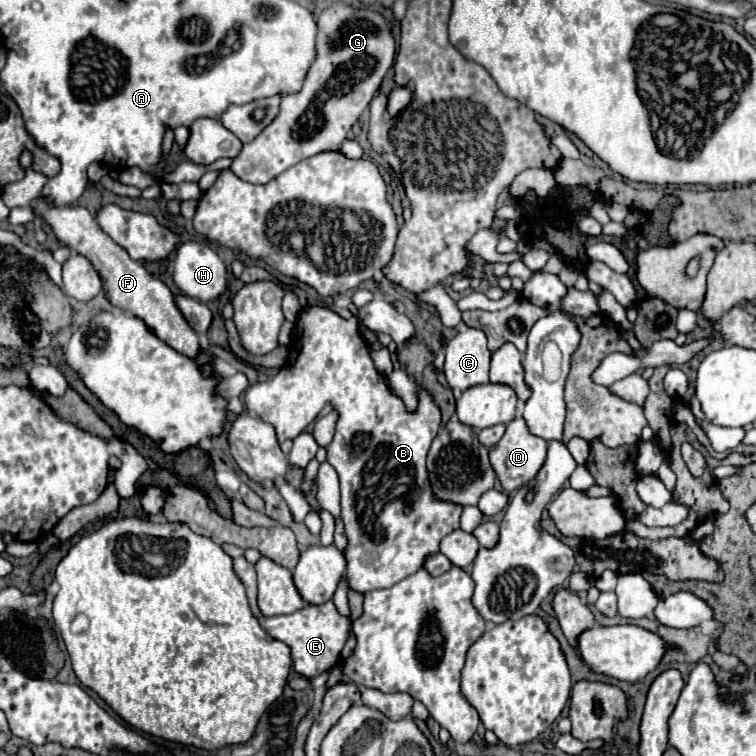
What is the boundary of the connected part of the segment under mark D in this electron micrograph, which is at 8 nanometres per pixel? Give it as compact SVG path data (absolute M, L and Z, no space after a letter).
M518 401L515 418L507 424L507 432L503 434L503 438L493 444L489 448L489 458L491 458L491 466L501 482L501 486L511 492L511 490L517 490L521 488L523 484L531 482L537 472L541 470L541 466L545 464L547 460L547 442L545 440L539 440L539 436L533 436L525 424L523 418L524 402Z

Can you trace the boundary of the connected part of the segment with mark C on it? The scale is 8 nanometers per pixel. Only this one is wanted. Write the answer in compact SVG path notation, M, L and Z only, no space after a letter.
M467 328L447 344L445 378L453 390L467 390L489 382L491 352L483 330Z

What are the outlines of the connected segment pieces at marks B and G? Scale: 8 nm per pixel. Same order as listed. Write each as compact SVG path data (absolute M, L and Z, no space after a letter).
M309 306L299 314L297 334L291 344L295 344L295 348L279 374L247 390L247 412L273 424L279 442L283 442L299 436L323 410L325 400L333 402L339 420L333 442L329 444L329 464L337 470L341 482L341 518L349 540L345 550L349 588L363 594L375 588L389 588L423 568L427 556L439 552L441 538L459 528L461 506L431 500L431 488L427 484L425 456L441 428L441 410L423 386L417 388L417 408L407 410L405 402L389 390L383 374L375 370L371 350L361 336L355 316L345 320L325 306Z
M333 4L331 8L323 10L319 20L319 36L317 36L317 60L311 66L311 72L307 74L307 80L299 94L295 96L283 96L281 108L275 120L251 142L245 144L239 156L233 160L231 170L247 182L253 184L265 184L267 180L275 178L289 166L297 164L299 160L305 160L313 154L325 152L325 150L339 150L341 142L347 138L347 132L357 122L361 112L369 106L375 92L381 88L383 76L393 66L395 60L395 40L391 36L389 22L367 8L353 8L347 4Z

